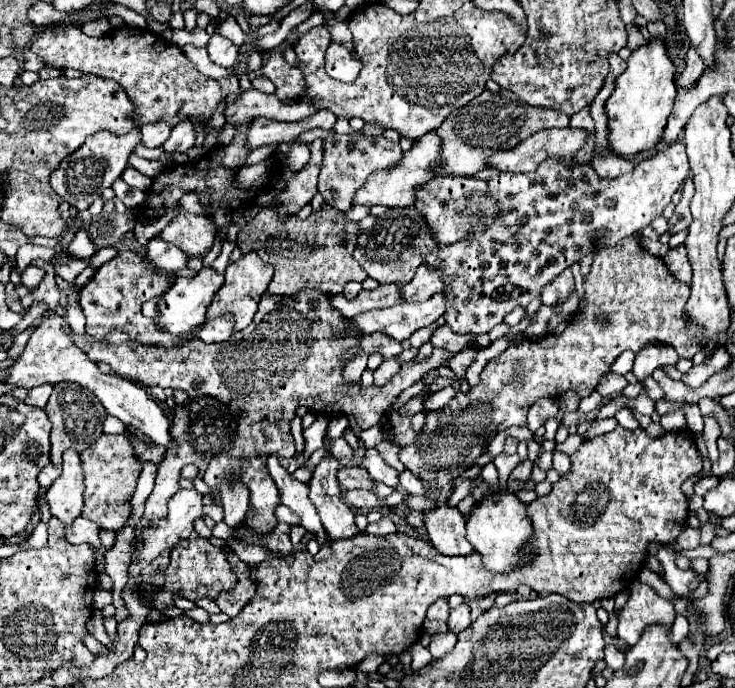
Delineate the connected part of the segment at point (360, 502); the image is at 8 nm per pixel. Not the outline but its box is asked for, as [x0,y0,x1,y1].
[344,489,404,509]

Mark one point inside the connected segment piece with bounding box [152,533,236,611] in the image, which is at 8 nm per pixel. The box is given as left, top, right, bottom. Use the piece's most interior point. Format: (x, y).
(198, 569)

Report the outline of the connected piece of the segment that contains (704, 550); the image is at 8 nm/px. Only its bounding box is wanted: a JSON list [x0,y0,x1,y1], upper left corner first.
[680,544,718,559]

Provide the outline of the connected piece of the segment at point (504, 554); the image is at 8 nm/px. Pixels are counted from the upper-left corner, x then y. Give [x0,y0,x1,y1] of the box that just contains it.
[466,493,534,573]

